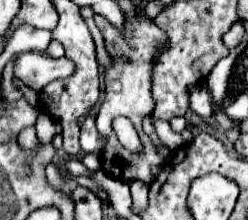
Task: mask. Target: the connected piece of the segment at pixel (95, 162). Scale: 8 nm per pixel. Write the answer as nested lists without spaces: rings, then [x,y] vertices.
[[[82,153],[80,155],[80,163],[86,165],[86,167],[90,167],[92,171],[96,171],[96,169],[102,167],[102,159],[100,159],[98,153]]]

